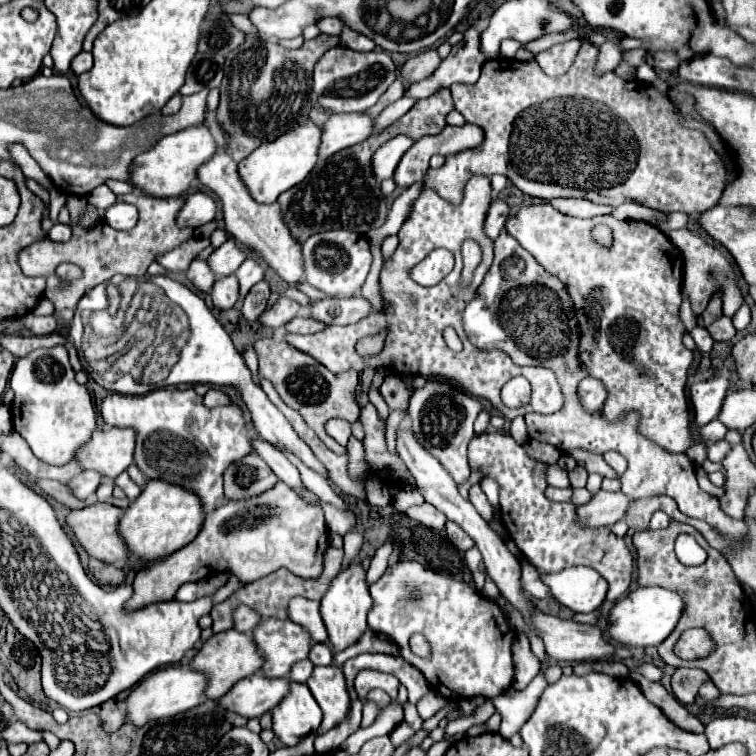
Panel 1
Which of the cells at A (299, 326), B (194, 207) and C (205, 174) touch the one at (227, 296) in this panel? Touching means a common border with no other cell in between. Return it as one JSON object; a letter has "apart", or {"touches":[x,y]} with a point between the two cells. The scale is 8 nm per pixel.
{"A":"apart","B":"apart","C":"apart"}

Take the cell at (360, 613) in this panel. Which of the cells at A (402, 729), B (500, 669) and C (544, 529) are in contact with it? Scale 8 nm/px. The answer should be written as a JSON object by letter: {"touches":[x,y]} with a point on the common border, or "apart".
{"A":"apart","B":{"touches":[371,606]},"C":"apart"}

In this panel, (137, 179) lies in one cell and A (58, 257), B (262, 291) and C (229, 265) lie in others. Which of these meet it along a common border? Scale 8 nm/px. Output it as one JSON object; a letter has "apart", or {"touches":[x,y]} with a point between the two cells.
{"A":{"touches":[160,196]},"B":"apart","C":"apart"}

